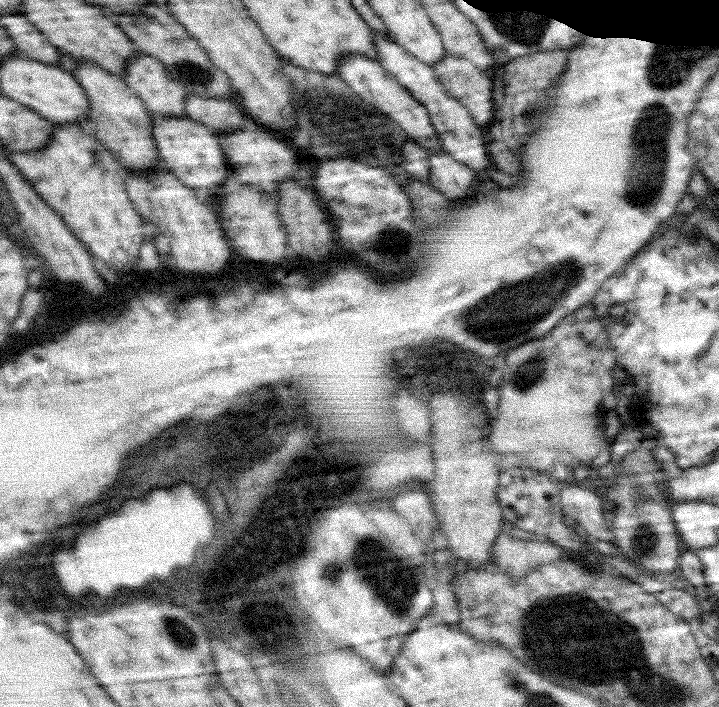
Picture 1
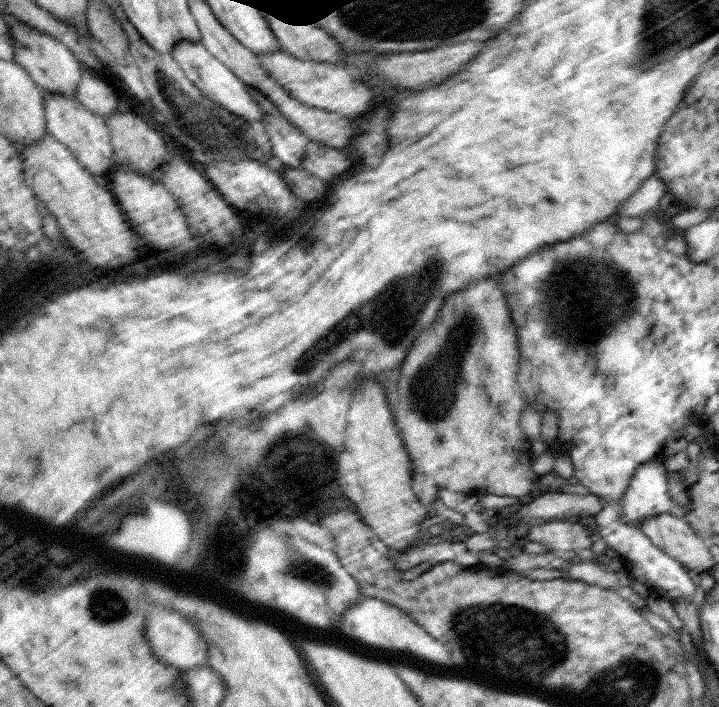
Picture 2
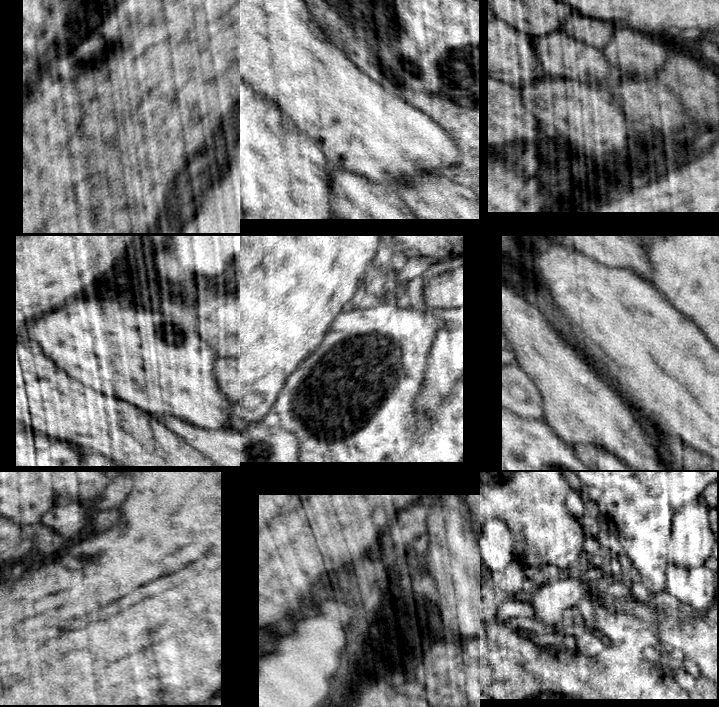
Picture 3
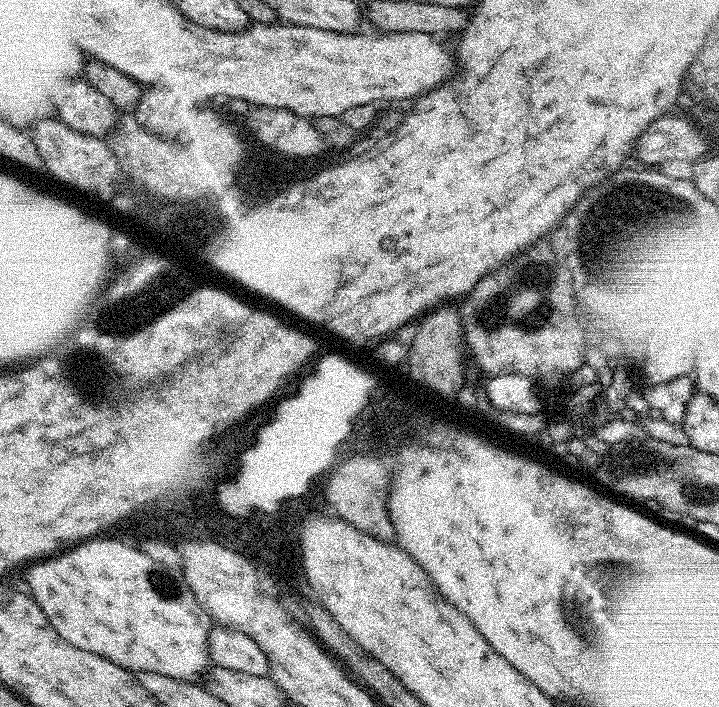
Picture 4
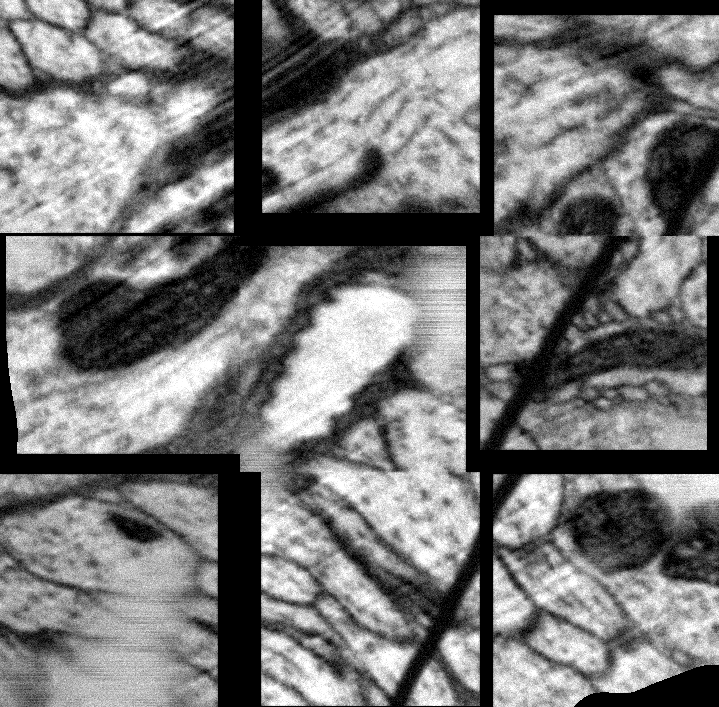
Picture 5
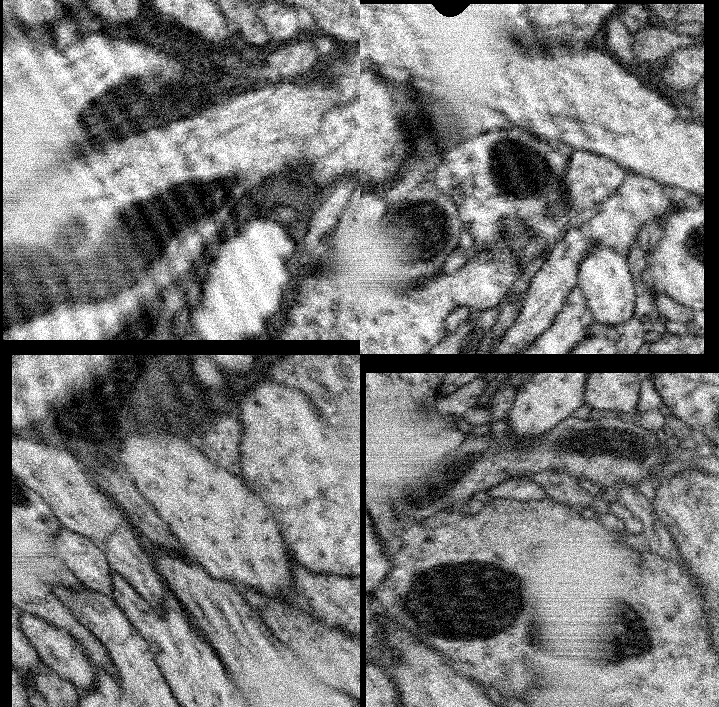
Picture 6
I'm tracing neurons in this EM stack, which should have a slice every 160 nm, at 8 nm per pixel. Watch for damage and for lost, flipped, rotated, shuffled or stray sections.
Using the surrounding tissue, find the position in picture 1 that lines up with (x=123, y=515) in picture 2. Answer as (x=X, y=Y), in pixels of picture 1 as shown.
(x=190, y=461)

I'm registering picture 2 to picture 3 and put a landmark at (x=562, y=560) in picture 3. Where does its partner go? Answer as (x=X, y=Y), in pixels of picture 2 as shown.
(x=505, y=494)

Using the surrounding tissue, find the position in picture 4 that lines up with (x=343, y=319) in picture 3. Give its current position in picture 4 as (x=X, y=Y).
(x=635, y=177)

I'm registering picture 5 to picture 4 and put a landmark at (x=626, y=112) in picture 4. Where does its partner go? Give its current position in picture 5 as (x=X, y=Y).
(x=701, y=60)

